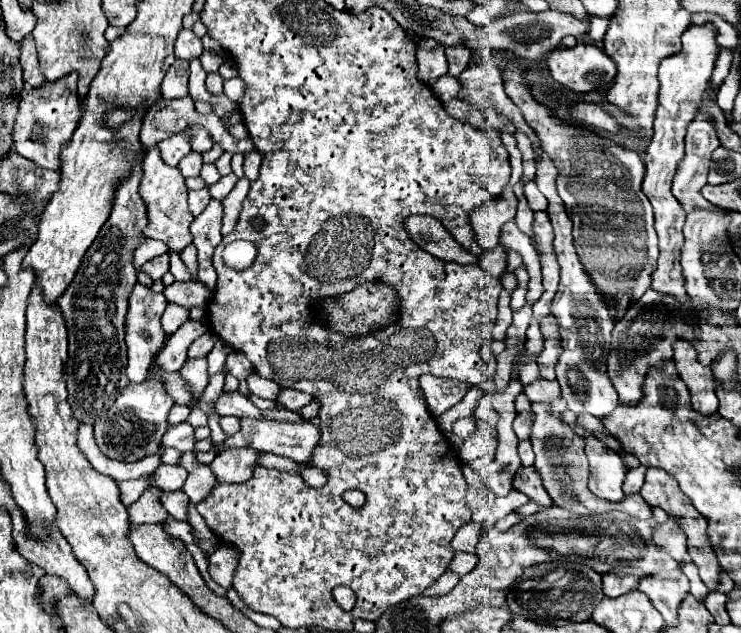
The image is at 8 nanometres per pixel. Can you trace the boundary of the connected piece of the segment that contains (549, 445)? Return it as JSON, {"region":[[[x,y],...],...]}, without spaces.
{"region":[[[561,397],[555,401],[549,401],[549,403],[533,403],[535,427],[533,427],[531,443],[533,443],[533,451],[535,451],[535,467],[539,469],[539,473],[543,477],[543,485],[545,485],[547,493],[551,495],[553,503],[575,513],[575,515],[593,515],[593,513],[605,513],[611,509],[619,509],[619,511],[625,511],[633,517],[649,519],[651,507],[641,495],[625,497],[623,501],[615,503],[615,507],[613,507],[609,501],[601,501],[599,497],[595,497],[589,491],[589,487],[587,487],[589,461],[587,461],[585,451],[583,451],[583,439],[577,433],[573,433],[571,427],[561,423],[559,415],[563,411],[567,411],[567,403]]]}

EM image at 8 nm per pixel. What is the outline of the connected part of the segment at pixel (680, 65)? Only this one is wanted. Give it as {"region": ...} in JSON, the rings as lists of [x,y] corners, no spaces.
{"region":[[[691,23],[681,39],[683,39],[681,53],[673,57],[665,57],[665,61],[661,61],[661,67],[659,67],[659,81],[661,81],[659,107],[655,113],[655,127],[653,127],[655,135],[651,139],[651,145],[645,157],[647,173],[643,179],[643,193],[649,197],[655,211],[655,231],[659,235],[659,251],[661,251],[657,269],[651,275],[653,289],[673,295],[681,307],[691,307],[689,295],[685,293],[685,277],[681,273],[681,249],[685,243],[681,229],[685,225],[687,213],[683,205],[673,197],[671,185],[677,173],[677,165],[683,157],[685,129],[693,121],[701,105],[703,93],[711,87],[711,75],[713,75],[715,61],[719,55],[719,45],[717,45],[717,29],[713,23],[703,23],[703,25]]]}

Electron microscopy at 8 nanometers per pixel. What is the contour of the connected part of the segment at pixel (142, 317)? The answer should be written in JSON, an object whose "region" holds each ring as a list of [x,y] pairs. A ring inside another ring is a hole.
{"region":[[[141,283],[135,285],[131,297],[129,297],[129,315],[127,315],[127,349],[129,349],[129,365],[127,365],[127,375],[131,381],[143,381],[145,375],[149,373],[149,367],[153,363],[153,357],[161,349],[165,341],[165,333],[161,329],[161,315],[167,307],[167,301],[163,293],[153,293],[149,287],[143,287]]]}

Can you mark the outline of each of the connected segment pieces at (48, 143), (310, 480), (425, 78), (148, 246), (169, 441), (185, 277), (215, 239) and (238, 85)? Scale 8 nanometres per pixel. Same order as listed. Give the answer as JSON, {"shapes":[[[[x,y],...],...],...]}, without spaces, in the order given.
{"shapes":[[[[69,73],[61,81],[45,81],[41,87],[25,91],[19,103],[19,115],[15,117],[15,151],[45,169],[57,169],[61,163],[59,151],[77,129],[83,107],[85,99],[77,97],[77,73]]],[[[307,467],[301,473],[301,477],[309,487],[319,487],[319,485],[323,485],[327,481],[327,473],[323,469],[317,469],[317,467]]],[[[437,47],[437,49],[417,49],[415,53],[417,57],[417,65],[419,65],[419,81],[425,85],[431,85],[437,77],[447,73],[447,59],[445,59],[445,49]]],[[[147,239],[141,243],[141,247],[137,247],[137,253],[135,253],[135,267],[139,269],[145,261],[149,261],[151,257],[159,257],[163,253],[167,253],[169,247],[163,245],[163,241],[157,241],[157,239]]],[[[189,423],[169,427],[165,433],[165,447],[175,447],[179,451],[195,451],[195,429]]],[[[171,251],[169,257],[171,257],[171,269],[169,271],[173,273],[173,277],[177,281],[189,281],[191,277],[189,277],[189,271],[187,271],[185,263],[181,261],[181,253],[179,251]]],[[[211,199],[211,203],[205,207],[205,211],[195,217],[191,223],[191,233],[193,233],[193,245],[197,247],[197,259],[199,259],[199,281],[207,283],[209,287],[215,287],[217,283],[217,273],[211,265],[211,257],[219,241],[223,239],[221,235],[221,219],[223,219],[223,203],[219,199]]],[[[239,77],[227,79],[225,85],[223,85],[223,91],[225,91],[225,95],[227,95],[233,103],[239,103],[241,97],[243,97],[243,91],[245,91],[245,83],[243,83]]]]}

